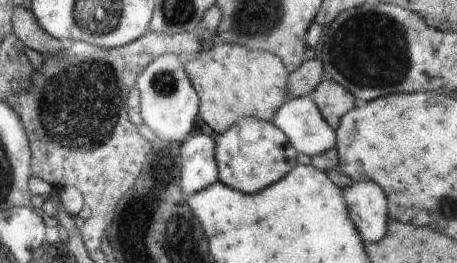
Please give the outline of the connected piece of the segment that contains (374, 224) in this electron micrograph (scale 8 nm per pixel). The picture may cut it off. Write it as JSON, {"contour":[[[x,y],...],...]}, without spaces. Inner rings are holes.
{"contour":[[[371,180],[353,182],[343,190],[354,226],[366,242],[380,242],[387,233],[388,205],[383,188]]]}

